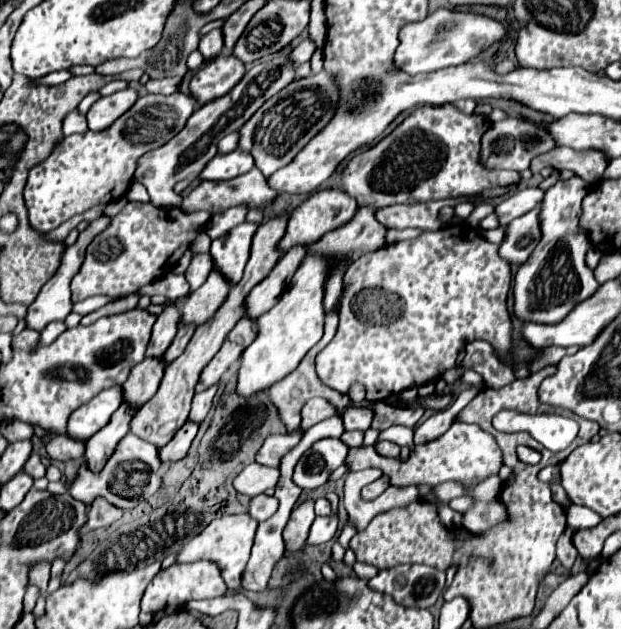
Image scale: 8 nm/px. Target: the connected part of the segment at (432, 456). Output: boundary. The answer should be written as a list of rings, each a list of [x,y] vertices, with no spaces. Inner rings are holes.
[[[456,421],[442,437],[438,437],[426,445],[414,447],[408,461],[380,457],[376,453],[374,445],[370,445],[370,447],[350,449],[346,463],[348,463],[350,471],[376,467],[384,475],[390,477],[392,485],[418,485],[418,483],[436,485],[436,483],[444,483],[444,481],[460,481],[466,485],[474,485],[474,483],[482,481],[484,477],[498,473],[498,469],[502,467],[502,451],[498,447],[496,439],[490,433],[482,431],[478,425]]]

